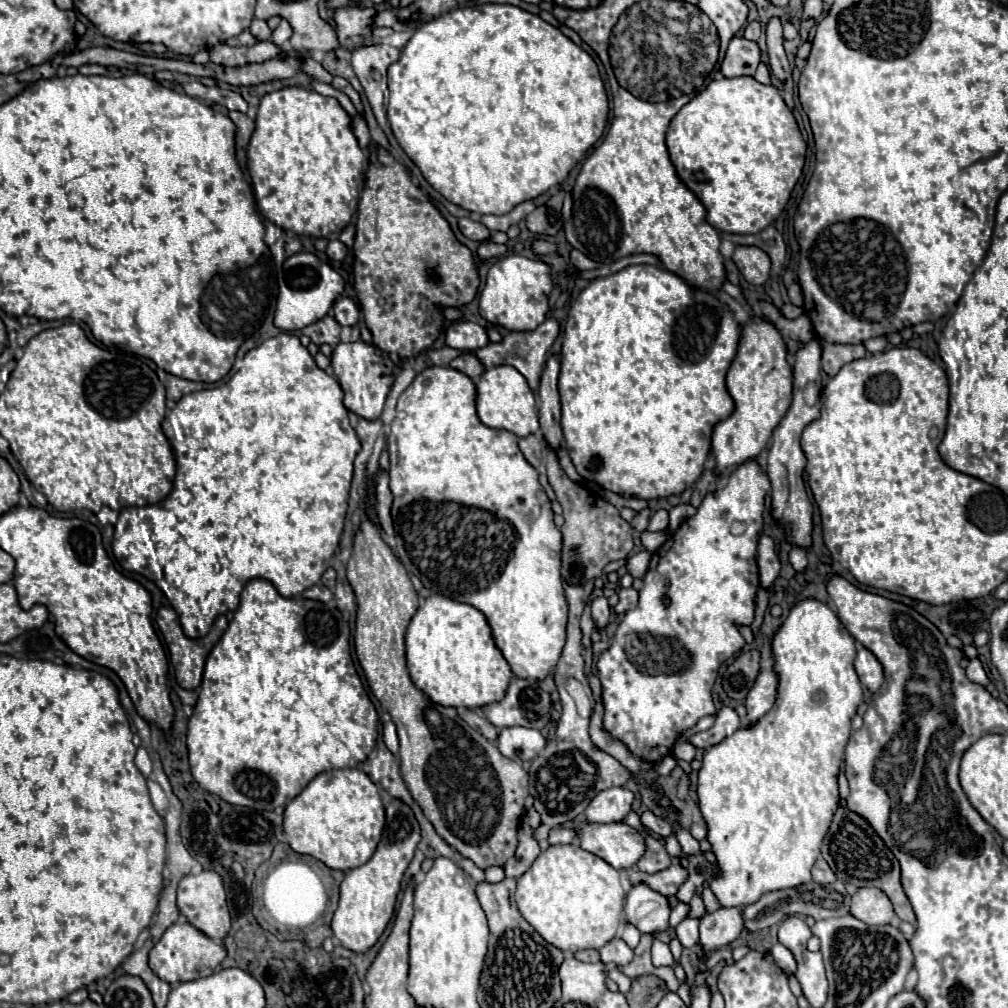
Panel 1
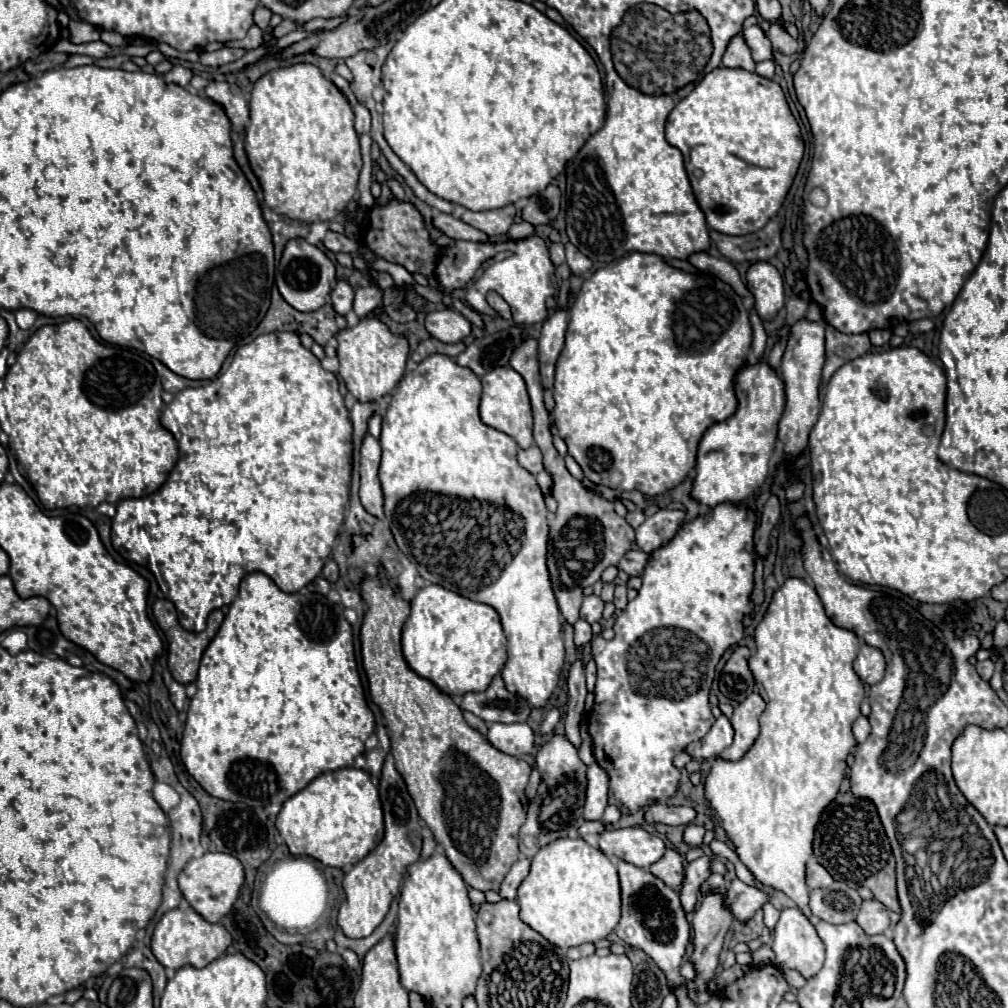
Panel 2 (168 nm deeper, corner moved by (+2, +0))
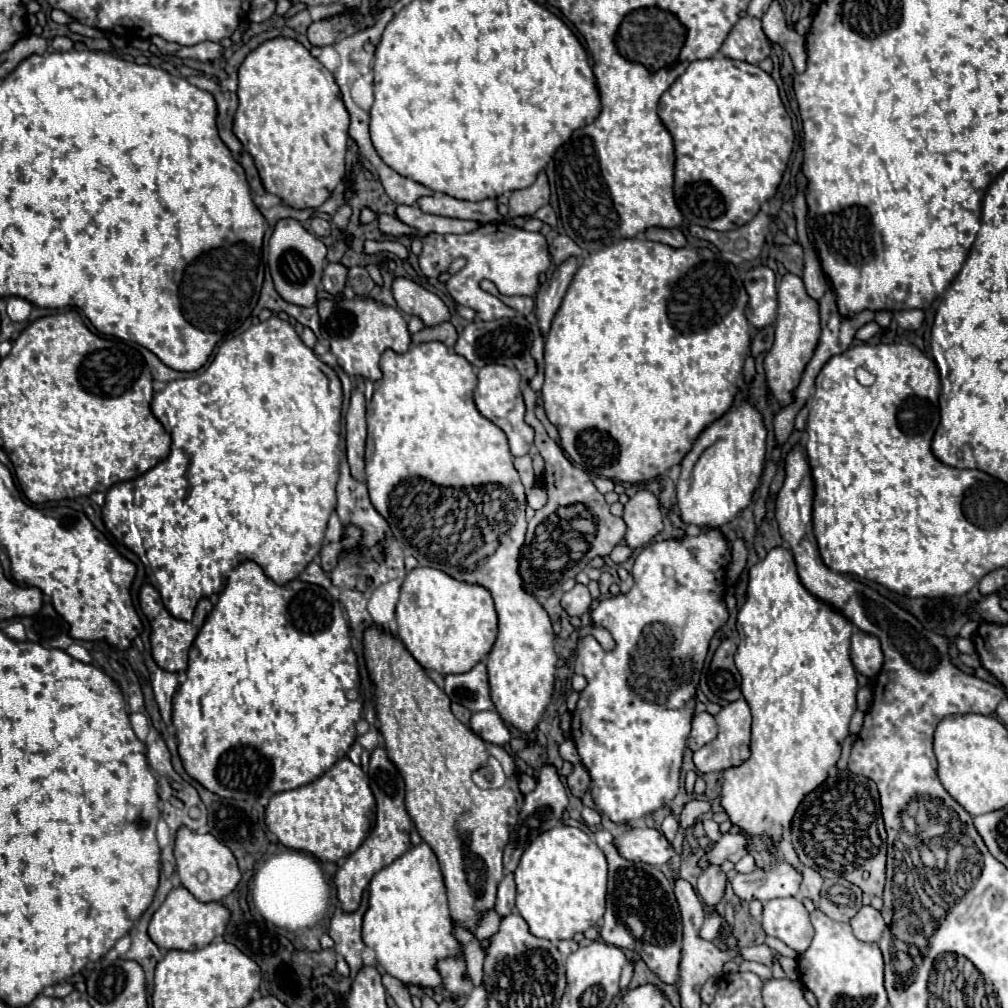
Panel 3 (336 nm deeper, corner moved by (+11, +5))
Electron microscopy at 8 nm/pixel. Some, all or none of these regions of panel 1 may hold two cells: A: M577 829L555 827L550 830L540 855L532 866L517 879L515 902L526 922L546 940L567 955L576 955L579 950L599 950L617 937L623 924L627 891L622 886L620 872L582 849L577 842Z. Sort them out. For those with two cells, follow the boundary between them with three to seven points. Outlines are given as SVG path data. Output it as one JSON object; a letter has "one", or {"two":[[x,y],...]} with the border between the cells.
{"A":{"two":[[576,842],[547,844],[544,846]]}}

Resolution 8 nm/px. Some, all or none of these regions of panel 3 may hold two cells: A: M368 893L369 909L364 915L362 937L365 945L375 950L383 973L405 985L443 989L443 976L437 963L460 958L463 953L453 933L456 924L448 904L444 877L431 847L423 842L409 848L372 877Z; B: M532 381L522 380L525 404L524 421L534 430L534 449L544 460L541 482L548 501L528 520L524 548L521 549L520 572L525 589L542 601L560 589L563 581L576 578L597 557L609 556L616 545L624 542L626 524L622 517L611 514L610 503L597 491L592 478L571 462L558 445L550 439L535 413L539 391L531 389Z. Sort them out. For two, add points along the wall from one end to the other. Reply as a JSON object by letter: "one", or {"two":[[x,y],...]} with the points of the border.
{"A":"one","B":"one"}

